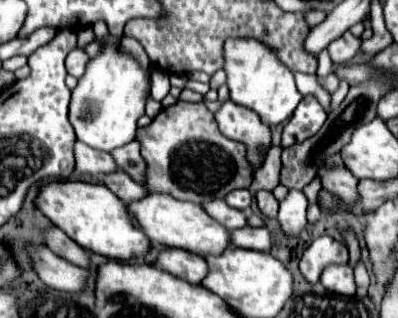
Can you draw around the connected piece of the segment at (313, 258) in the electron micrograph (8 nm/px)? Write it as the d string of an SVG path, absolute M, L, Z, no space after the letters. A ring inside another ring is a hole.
M323 235L323 237L317 237L303 251L303 257L299 261L299 269L301 269L301 273L307 281L317 283L325 265L329 265L329 263L347 263L347 259L349 259L347 245L335 241L333 237Z

